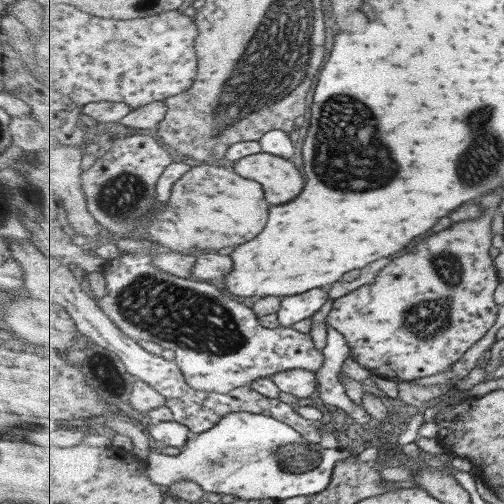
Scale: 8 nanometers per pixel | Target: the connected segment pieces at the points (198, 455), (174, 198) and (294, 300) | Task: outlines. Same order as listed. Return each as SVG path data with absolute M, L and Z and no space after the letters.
M232 412L221 419L212 429L198 434L179 448L179 454L174 456L151 452L146 458L147 476L155 484L164 488L173 486L182 480L194 480L205 492L217 494L232 494L237 499L265 500L295 498L323 492L330 486L331 476L336 464L344 458L352 456L351 448L337 447L327 449L309 443L295 428L273 416L265 416L255 412Z
M207 162L194 166L183 175L175 183L171 198L161 204L145 224L153 242L180 253L193 248L235 248L257 238L267 226L271 204L265 200L263 186L259 182L247 180L235 172L224 168L221 163Z
M324 287L282 298L281 309L276 313L280 327L293 327L301 320L312 318L330 299L329 288Z

